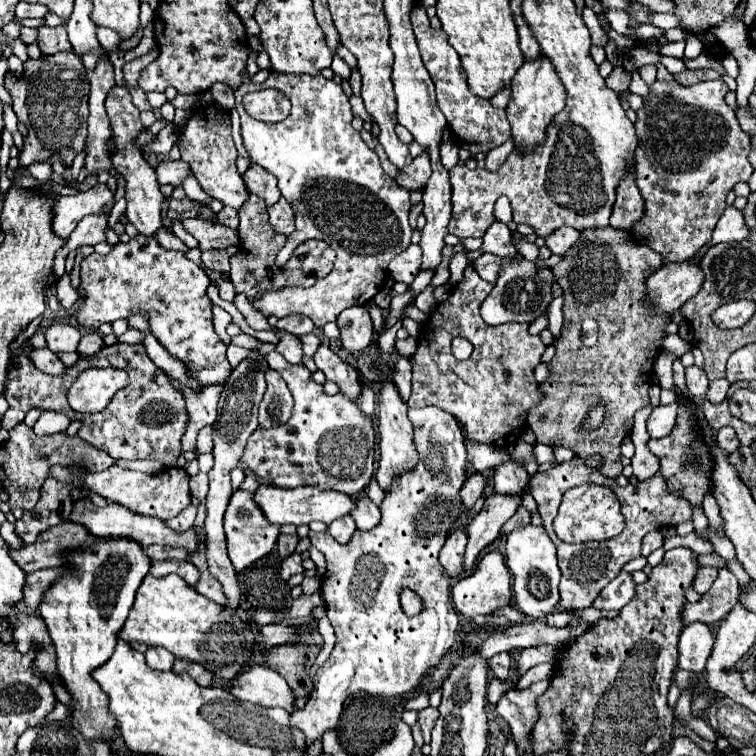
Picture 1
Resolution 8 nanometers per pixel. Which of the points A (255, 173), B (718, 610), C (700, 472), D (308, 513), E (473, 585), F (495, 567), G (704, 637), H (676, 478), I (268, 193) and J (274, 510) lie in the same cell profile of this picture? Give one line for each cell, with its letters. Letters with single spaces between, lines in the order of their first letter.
A I
B
C H
D J
E F
G

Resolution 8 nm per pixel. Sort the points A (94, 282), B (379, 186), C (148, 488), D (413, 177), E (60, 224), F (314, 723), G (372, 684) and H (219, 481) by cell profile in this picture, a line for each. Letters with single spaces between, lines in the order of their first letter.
A
B
C
D
E
F G
H

